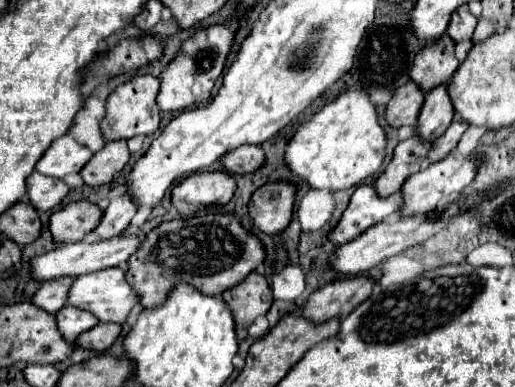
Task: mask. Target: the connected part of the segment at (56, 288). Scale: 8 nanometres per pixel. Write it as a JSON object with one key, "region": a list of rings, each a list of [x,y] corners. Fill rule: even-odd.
{"region":[[[68,277],[44,281],[44,283],[40,285],[40,289],[32,295],[30,301],[32,301],[36,307],[48,311],[50,315],[56,315],[56,311],[60,311],[60,307],[66,305],[70,283],[72,283],[72,279],[68,279]]]}

